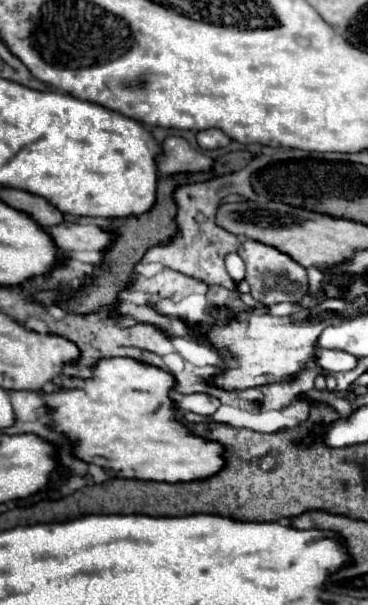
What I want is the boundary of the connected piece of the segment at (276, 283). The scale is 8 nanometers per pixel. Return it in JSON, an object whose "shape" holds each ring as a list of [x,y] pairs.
{"shape":[[[246,239],[238,253],[246,263],[246,281],[250,283],[250,293],[256,301],[266,305],[282,301],[298,303],[308,293],[308,273],[290,255],[284,255],[282,251],[276,251],[276,247],[268,247],[266,243],[252,239]]]}

